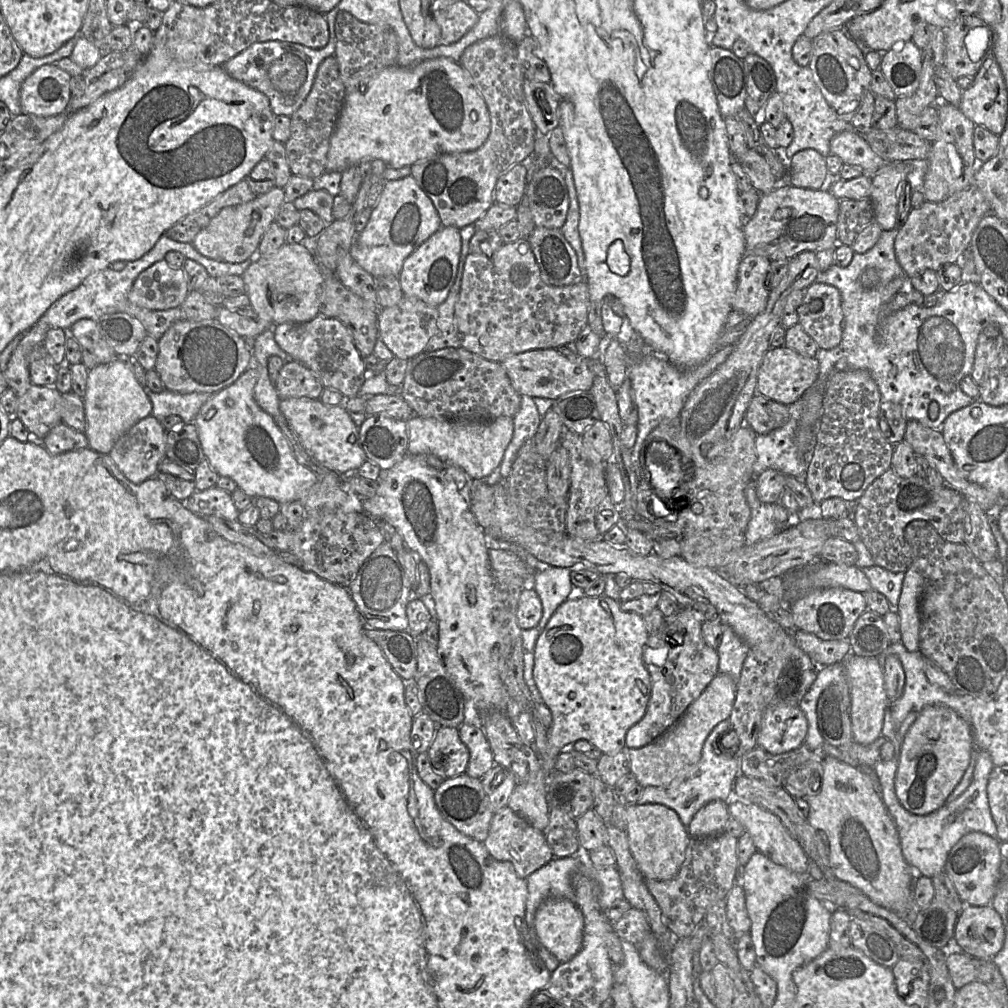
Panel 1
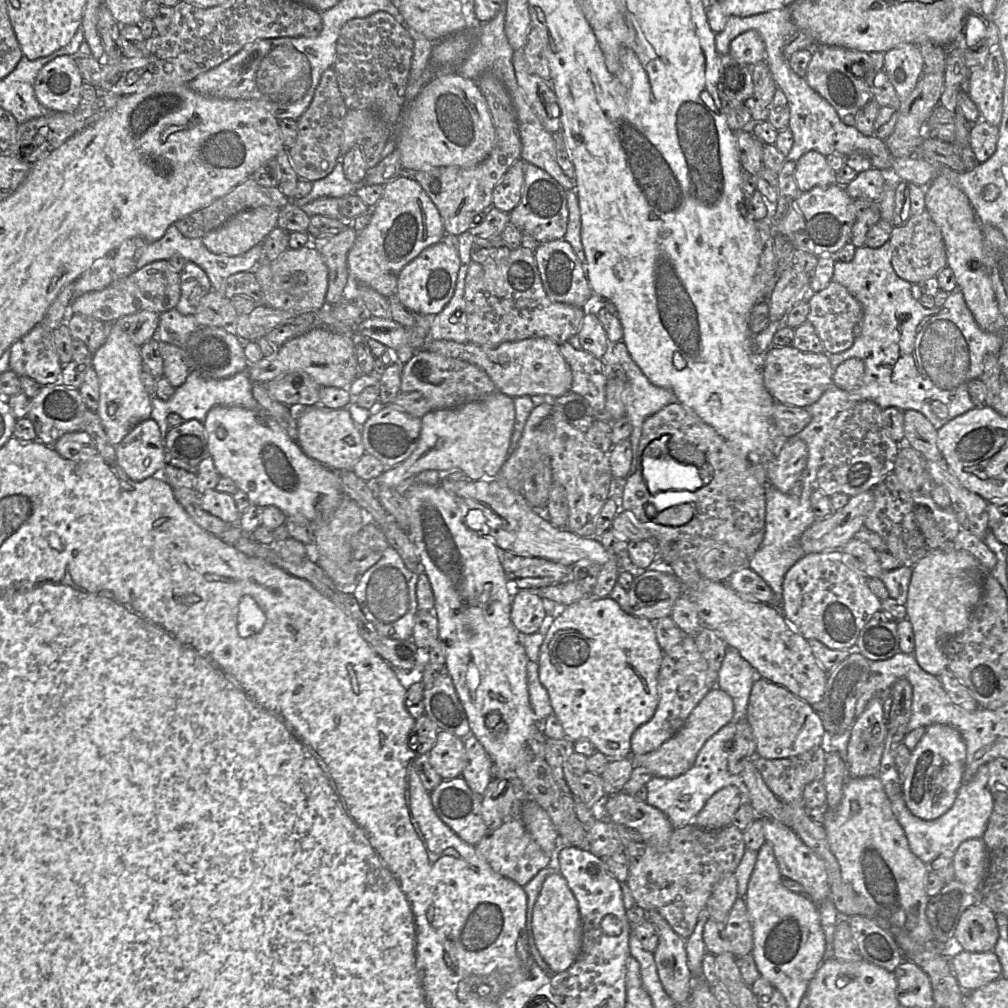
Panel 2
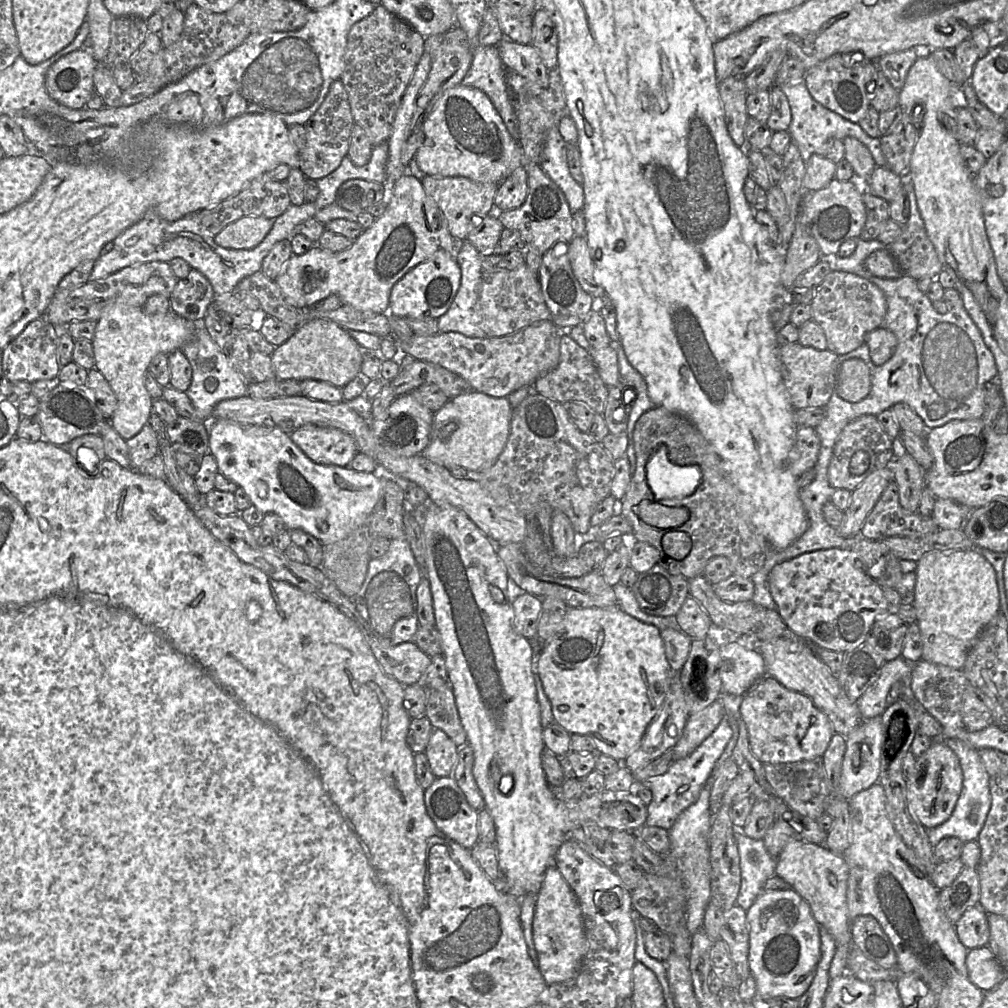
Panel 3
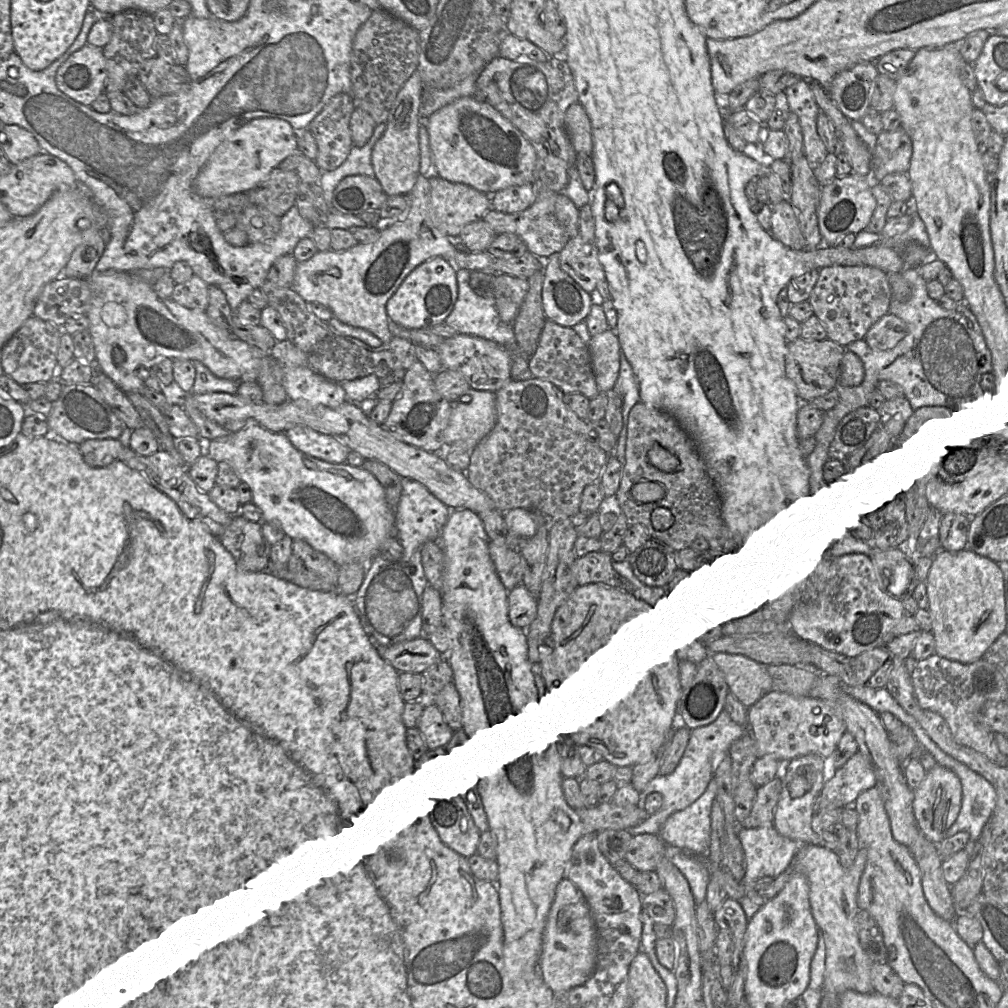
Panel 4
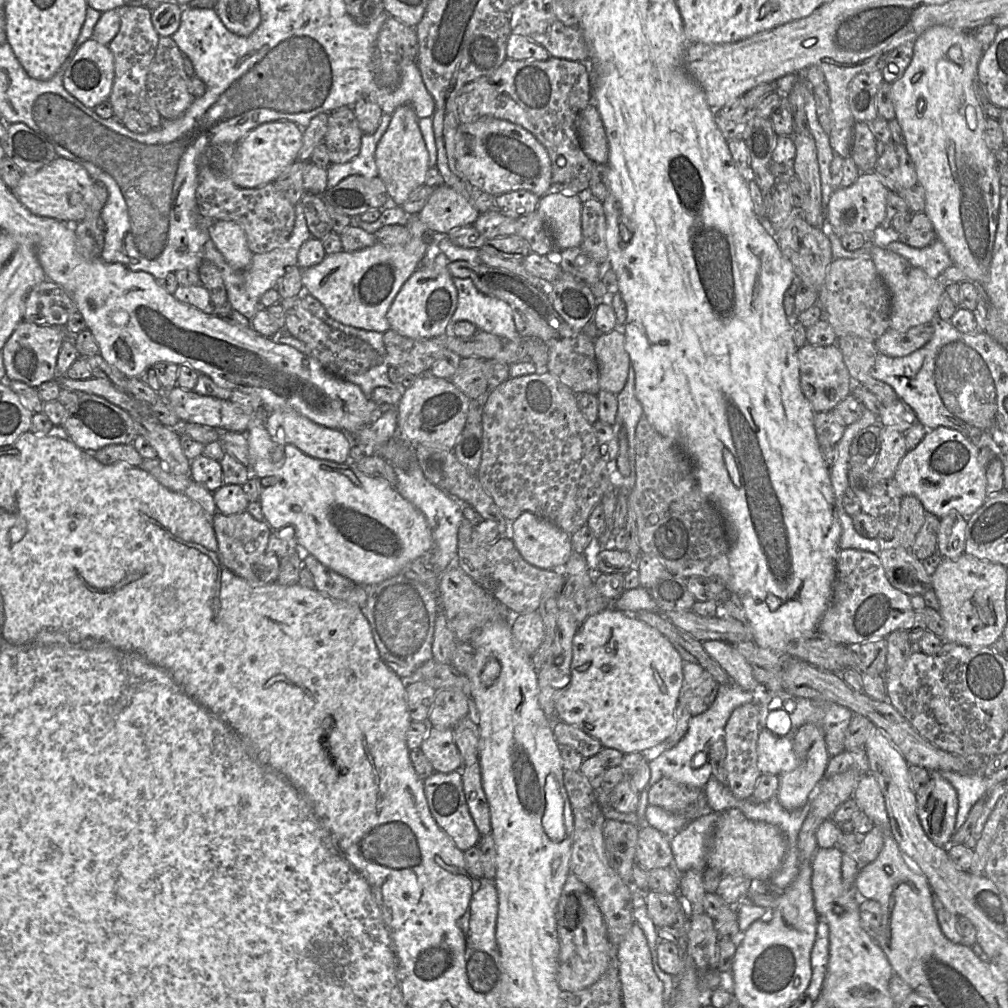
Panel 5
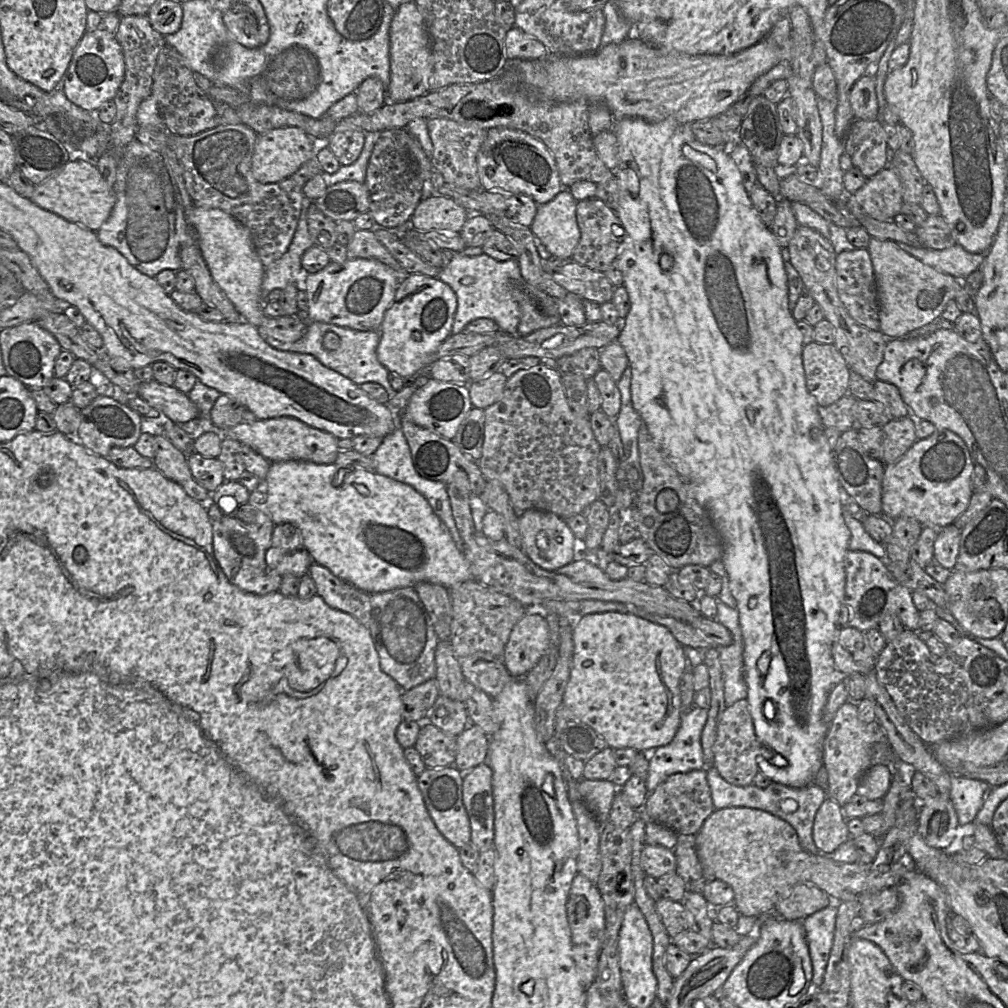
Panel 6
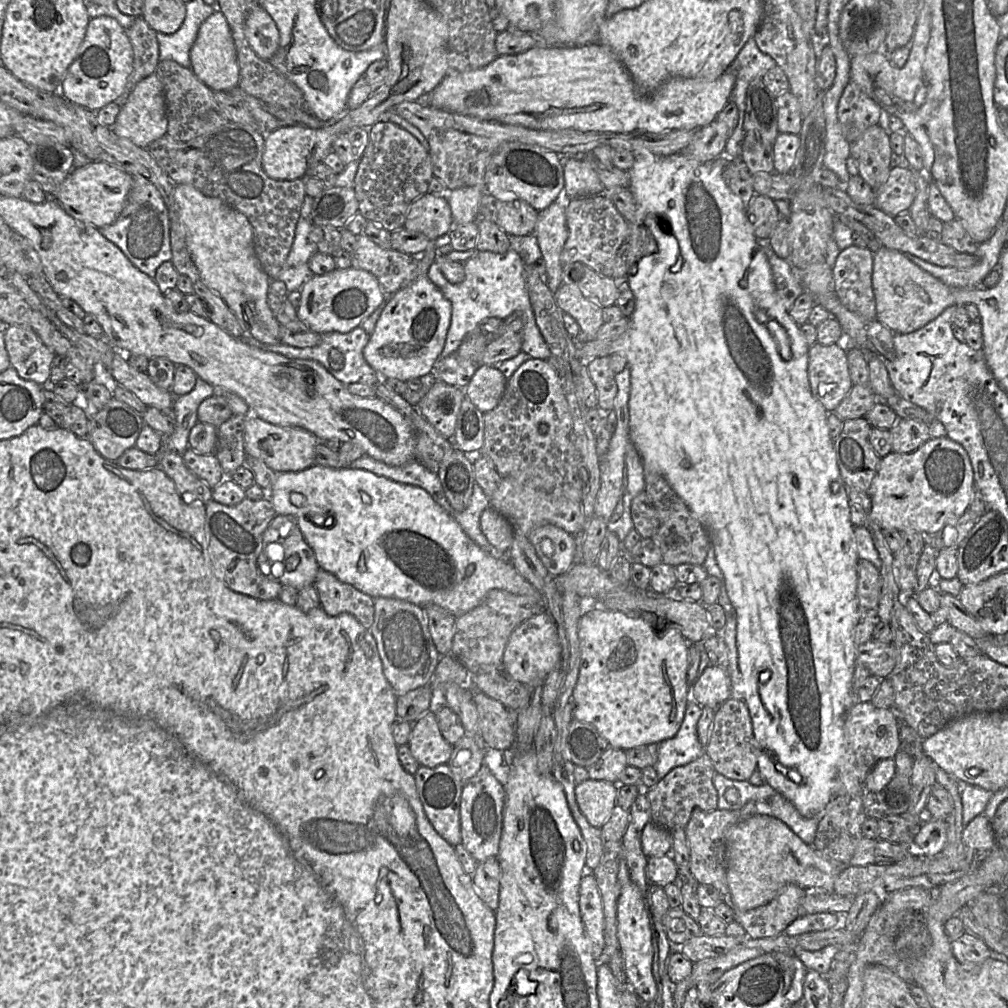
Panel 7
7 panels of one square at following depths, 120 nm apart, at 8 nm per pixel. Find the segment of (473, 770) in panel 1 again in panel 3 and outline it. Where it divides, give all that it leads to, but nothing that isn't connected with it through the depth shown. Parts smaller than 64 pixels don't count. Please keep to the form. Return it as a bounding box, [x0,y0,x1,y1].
[452,744,485,812]

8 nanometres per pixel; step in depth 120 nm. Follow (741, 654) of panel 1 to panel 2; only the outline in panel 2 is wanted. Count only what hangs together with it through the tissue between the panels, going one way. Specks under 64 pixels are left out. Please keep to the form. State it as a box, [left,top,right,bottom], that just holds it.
[716,645,757,725]

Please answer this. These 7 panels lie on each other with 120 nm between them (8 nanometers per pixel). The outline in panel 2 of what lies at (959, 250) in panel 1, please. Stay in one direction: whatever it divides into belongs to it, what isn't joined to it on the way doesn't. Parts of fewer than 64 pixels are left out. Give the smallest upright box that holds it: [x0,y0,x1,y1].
[889,210,947,284]

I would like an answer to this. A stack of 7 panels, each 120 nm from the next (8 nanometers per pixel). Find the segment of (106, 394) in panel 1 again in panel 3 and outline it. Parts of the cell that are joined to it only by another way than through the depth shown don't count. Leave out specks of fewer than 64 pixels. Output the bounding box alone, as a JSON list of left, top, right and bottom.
[92,303,196,440]

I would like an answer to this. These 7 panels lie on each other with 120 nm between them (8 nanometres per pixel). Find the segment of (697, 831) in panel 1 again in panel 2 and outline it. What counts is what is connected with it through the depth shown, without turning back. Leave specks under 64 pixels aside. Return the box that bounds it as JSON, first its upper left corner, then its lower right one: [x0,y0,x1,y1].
[692,787,743,829]

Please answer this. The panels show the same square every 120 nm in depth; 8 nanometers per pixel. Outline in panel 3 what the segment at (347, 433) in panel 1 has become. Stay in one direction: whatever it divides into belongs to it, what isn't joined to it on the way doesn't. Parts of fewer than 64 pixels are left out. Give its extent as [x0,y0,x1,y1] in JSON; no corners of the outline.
[290,424,358,467]

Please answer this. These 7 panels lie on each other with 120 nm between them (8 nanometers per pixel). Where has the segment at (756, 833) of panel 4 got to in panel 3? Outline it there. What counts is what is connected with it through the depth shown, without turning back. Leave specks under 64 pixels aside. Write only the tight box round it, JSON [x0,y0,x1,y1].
[736,829,777,912]

